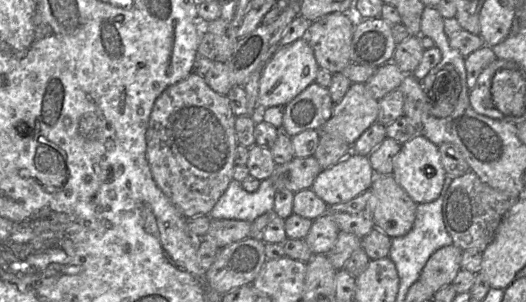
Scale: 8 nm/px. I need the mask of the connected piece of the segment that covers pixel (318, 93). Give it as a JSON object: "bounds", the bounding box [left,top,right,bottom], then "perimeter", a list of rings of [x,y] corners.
{"bounds":[281,82,333,137],"perimeter":[[[313,82],[284,106],[281,131],[293,137],[306,130],[320,130],[333,107],[329,89]]]}

